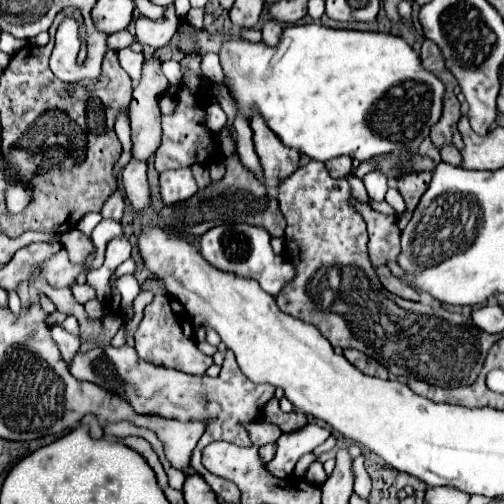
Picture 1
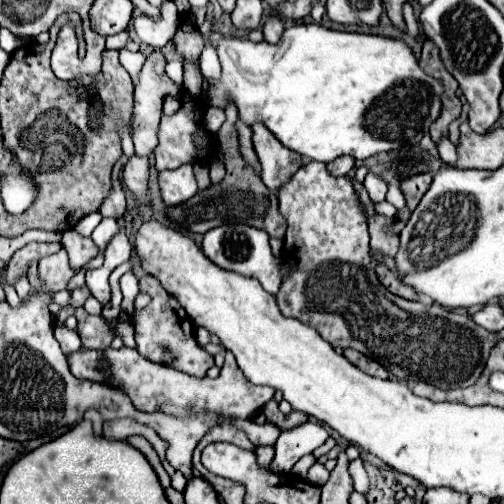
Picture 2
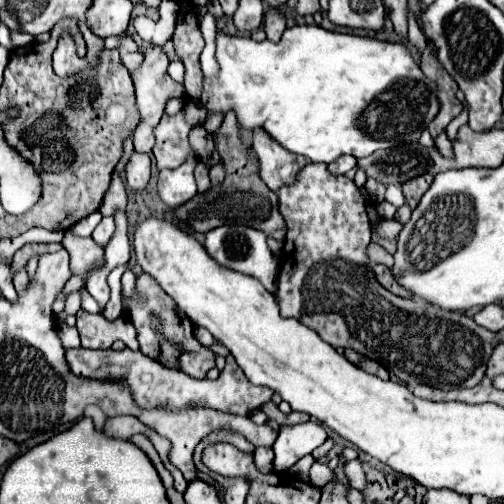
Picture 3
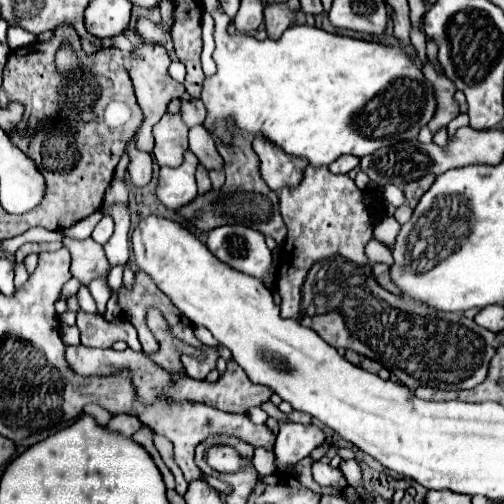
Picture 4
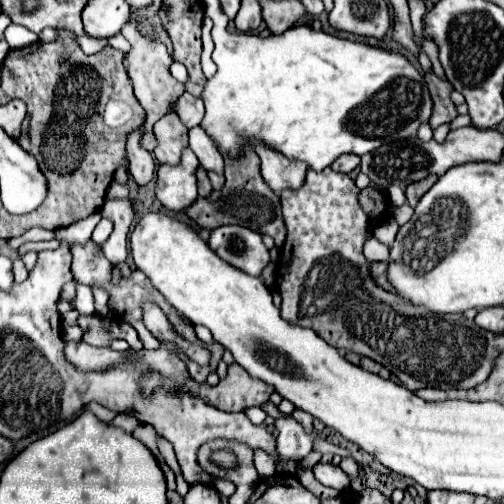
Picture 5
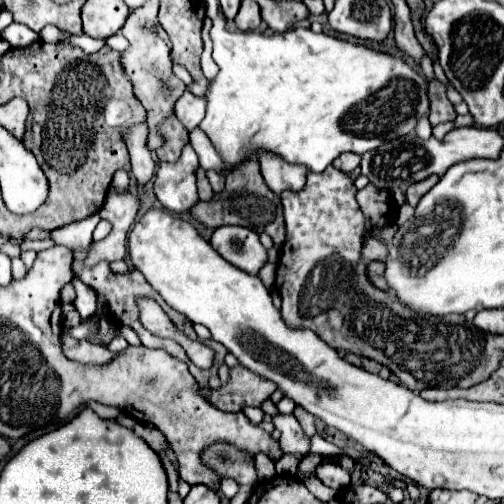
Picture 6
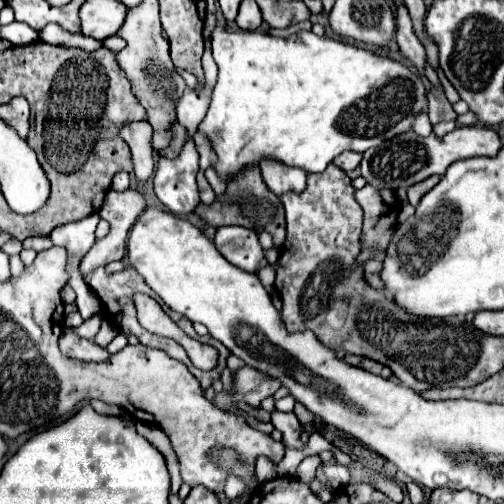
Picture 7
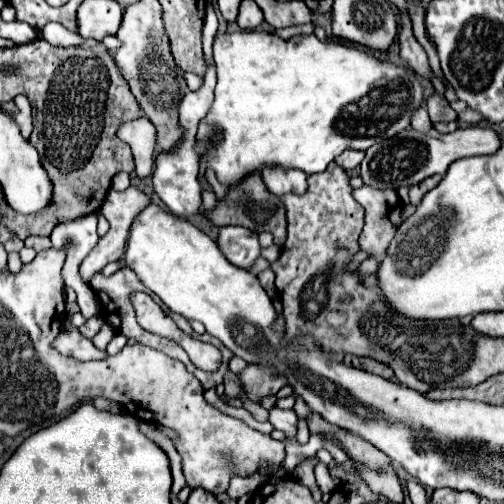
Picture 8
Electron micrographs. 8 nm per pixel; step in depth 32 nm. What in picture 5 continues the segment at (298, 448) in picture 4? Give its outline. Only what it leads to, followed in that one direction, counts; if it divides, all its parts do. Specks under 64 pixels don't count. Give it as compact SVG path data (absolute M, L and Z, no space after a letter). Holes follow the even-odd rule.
M280 416L274 420L274 426L278 428L278 460L296 460L300 462L302 458L308 456L312 450L312 442L318 432L306 434L304 428L292 418L292 416Z

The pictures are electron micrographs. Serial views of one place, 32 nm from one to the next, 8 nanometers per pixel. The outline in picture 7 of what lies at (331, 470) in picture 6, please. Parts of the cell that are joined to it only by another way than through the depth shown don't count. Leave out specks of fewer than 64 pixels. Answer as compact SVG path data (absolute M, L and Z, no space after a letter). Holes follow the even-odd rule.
M336 462L324 464L324 472L326 472L328 482L332 484L334 490L340 488L340 486L344 486L344 484L348 484L348 480L350 480L348 468L346 468L346 466L340 466L340 464L336 464Z

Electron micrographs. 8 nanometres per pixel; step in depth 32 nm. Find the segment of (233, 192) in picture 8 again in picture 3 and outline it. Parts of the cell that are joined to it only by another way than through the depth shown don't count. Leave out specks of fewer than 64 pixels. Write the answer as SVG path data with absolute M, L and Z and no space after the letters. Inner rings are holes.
M234 112L226 114L220 130L214 134L214 142L216 142L218 154L222 156L226 180L222 186L210 188L204 194L196 194L190 202L176 208L174 214L178 216L178 220L188 224L196 232L208 232L212 228L218 228L220 224L242 224L242 226L256 228L266 236L272 236L274 240L282 242L286 236L286 224L282 214L278 212L278 196L262 182L258 174L256 156L244 144Z

